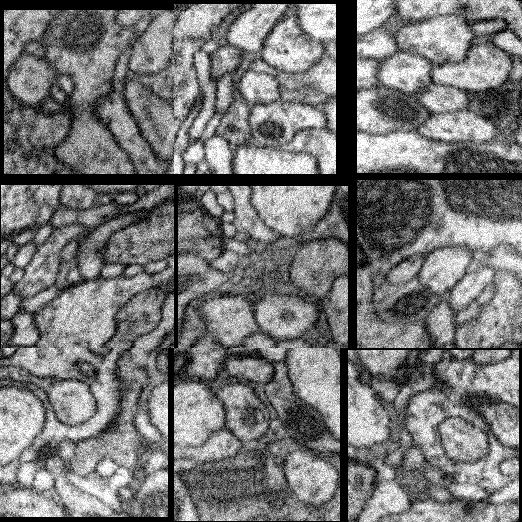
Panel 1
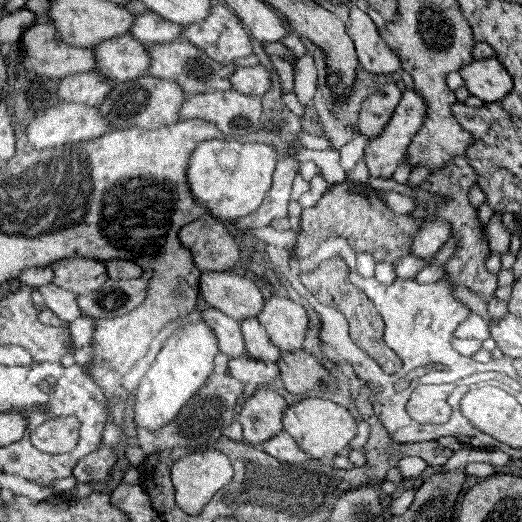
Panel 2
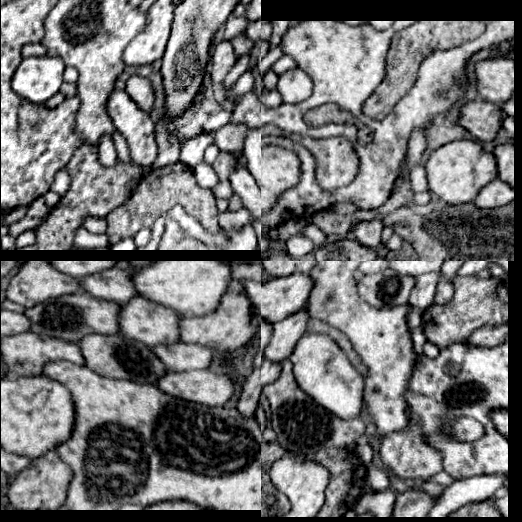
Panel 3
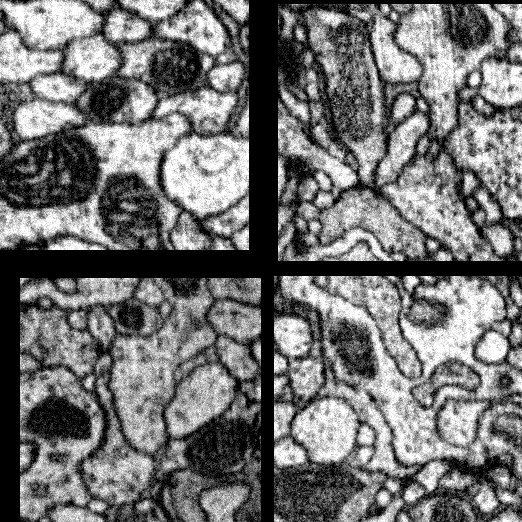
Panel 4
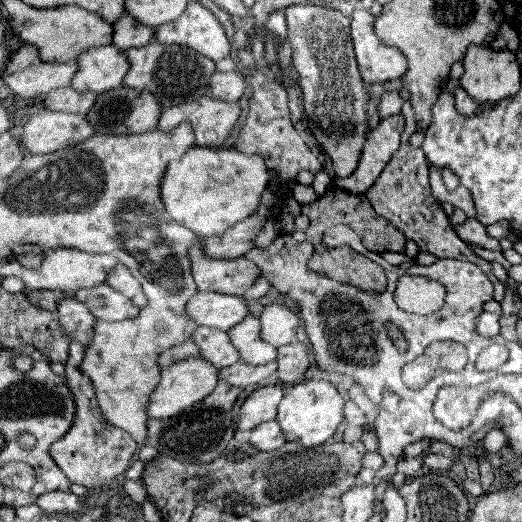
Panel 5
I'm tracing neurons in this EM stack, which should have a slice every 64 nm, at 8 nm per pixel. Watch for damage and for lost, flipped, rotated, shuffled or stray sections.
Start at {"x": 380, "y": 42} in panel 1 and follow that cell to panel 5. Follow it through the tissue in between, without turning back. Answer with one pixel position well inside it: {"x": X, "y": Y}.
{"x": 127, "y": 33}

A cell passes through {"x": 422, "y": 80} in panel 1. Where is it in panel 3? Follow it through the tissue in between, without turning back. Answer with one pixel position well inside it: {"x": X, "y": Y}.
{"x": 145, "y": 323}

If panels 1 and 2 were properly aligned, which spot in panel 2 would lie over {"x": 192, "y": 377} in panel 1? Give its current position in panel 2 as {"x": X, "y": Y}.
{"x": 317, "y": 395}

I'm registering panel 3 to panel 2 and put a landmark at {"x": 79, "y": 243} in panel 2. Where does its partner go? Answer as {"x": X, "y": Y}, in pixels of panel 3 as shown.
{"x": 167, "y": 484}

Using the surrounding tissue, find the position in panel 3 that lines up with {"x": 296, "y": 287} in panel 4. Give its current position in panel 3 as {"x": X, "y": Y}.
{"x": 501, "y": 34}

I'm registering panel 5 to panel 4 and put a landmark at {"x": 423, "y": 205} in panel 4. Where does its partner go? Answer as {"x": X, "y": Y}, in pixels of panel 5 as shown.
{"x": 404, "y": 207}

